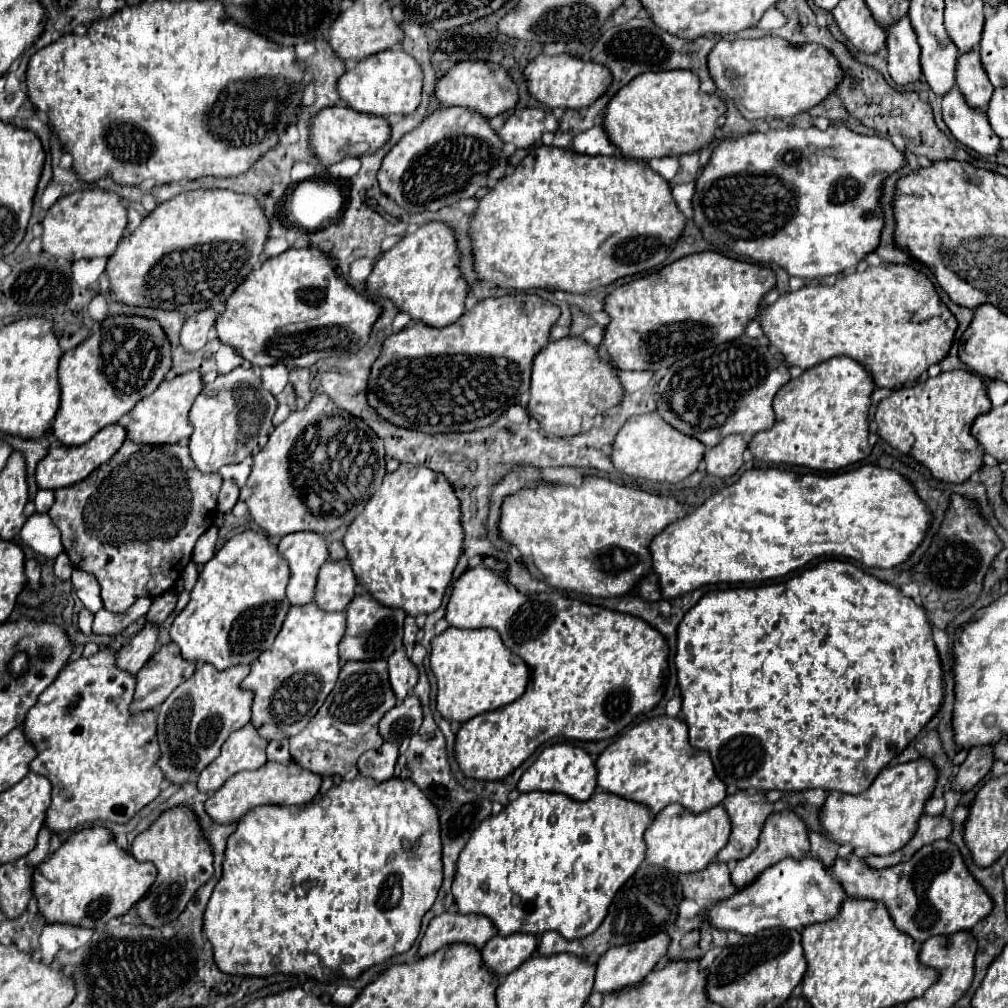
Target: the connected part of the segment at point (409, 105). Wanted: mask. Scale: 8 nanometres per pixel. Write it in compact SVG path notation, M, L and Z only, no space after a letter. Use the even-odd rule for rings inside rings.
M395 46L385 52L373 54L359 64L353 64L337 84L341 100L349 104L349 108L357 112L367 112L375 116L391 116L391 114L411 114L421 104L423 90L423 70L421 64L409 56L403 48Z

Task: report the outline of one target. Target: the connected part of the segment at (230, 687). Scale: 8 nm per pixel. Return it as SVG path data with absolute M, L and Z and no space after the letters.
M201 664L191 678L187 678L183 684L179 684L171 696L159 706L157 710L157 738L161 744L161 758L157 766L163 770L165 778L177 784L183 782L195 782L205 766L209 766L223 746L223 742L229 738L231 732L239 730L251 720L251 704L253 704L253 692L241 688L243 678L249 674L251 666L231 666L229 670L217 670L215 666Z

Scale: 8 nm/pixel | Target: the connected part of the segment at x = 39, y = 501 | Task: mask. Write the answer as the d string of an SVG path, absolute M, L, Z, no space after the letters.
M39 490L39 492L37 492L37 496L35 496L35 506L37 506L37 512L39 512L39 514L47 512L47 510L51 508L53 500L55 500L53 490Z

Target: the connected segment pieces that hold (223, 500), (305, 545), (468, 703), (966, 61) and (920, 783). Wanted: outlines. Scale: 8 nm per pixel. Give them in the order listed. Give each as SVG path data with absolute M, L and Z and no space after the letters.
M233 480L223 482L221 494L219 494L219 506L217 506L217 510L219 510L221 514L225 514L225 512L229 512L229 510L235 506L237 500L239 500L239 486L237 486Z
M293 532L281 538L279 552L289 562L291 580L287 598L293 606L303 606L313 600L317 572L329 560L325 536L313 532Z
M449 626L445 632L437 634L431 640L431 670L435 672L437 686L439 686L437 710L449 722L467 722L469 718L481 712L489 712L511 704L525 692L525 686L529 682L527 664L523 662L521 656L505 648L499 632L493 628L451 628Z
M971 50L971 52L965 52L959 56L955 78L957 78L957 86L963 92L967 104L971 104L973 108L979 108L979 110L983 110L989 104L993 86L991 86L989 78L985 78L983 66L981 66L981 56L977 54L977 50Z
M919 758L907 764L895 764L879 772L873 784L853 796L843 792L829 792L827 802L821 808L821 824L829 838L837 844L853 844L855 850L867 850L869 854L893 854L901 850L917 832L917 822L923 816L925 802L931 798L937 786L937 768L931 760Z

